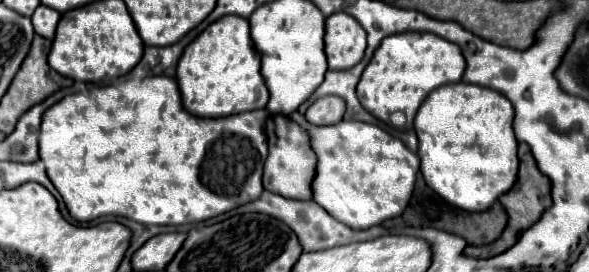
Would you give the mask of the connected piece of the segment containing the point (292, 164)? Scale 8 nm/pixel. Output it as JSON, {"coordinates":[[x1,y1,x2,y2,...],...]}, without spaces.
{"coordinates":[[279,114,267,118,265,134,267,134,267,144,269,144,269,156,265,160,265,174,263,174,265,190,281,194,285,198,309,200,311,178,315,176,315,154,309,146,309,136,289,116,279,116]]}

